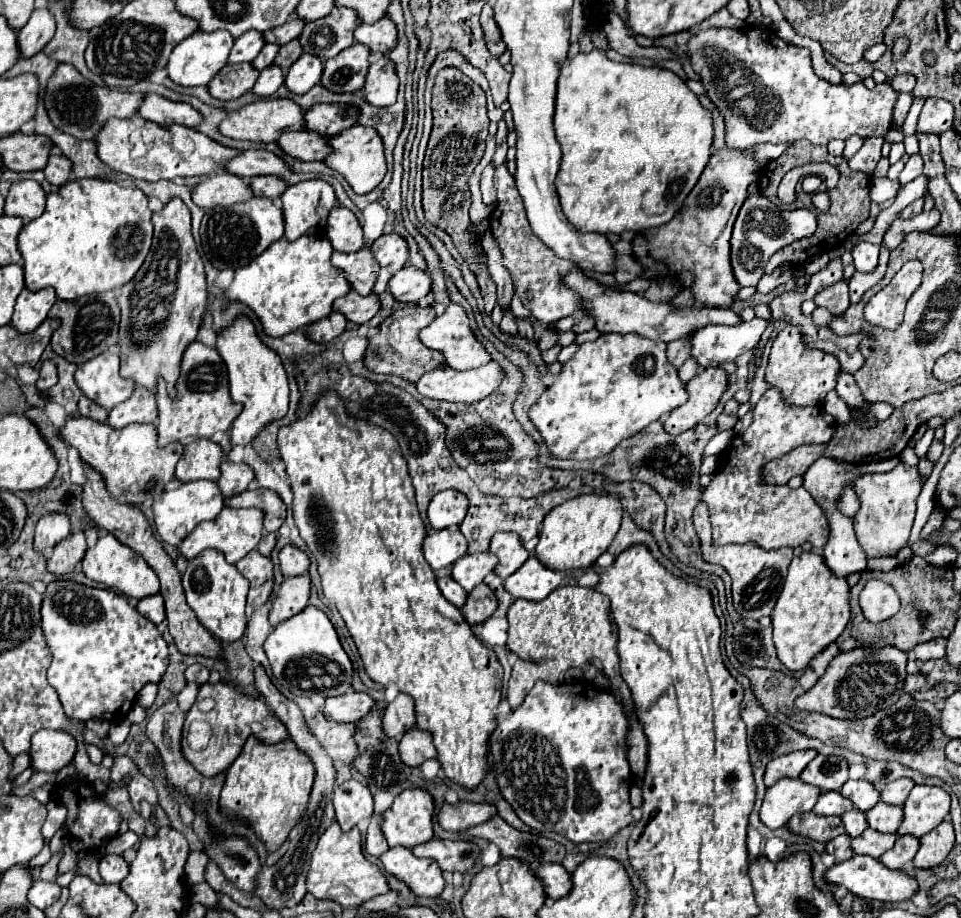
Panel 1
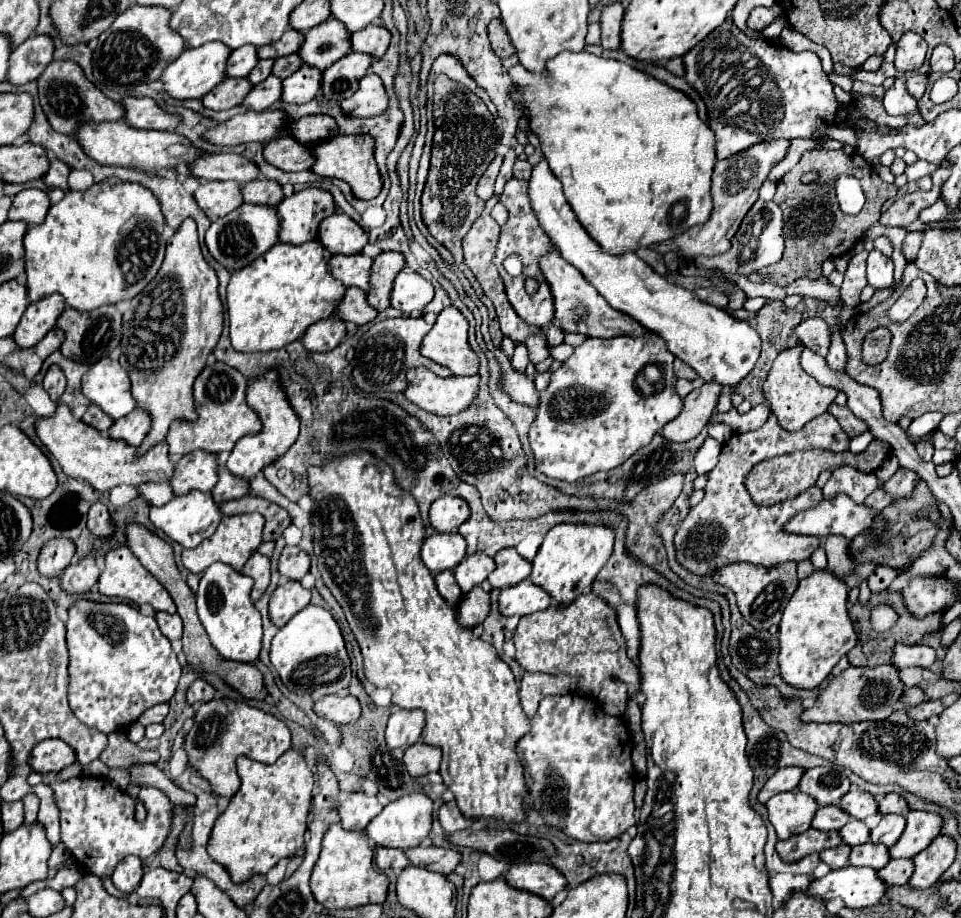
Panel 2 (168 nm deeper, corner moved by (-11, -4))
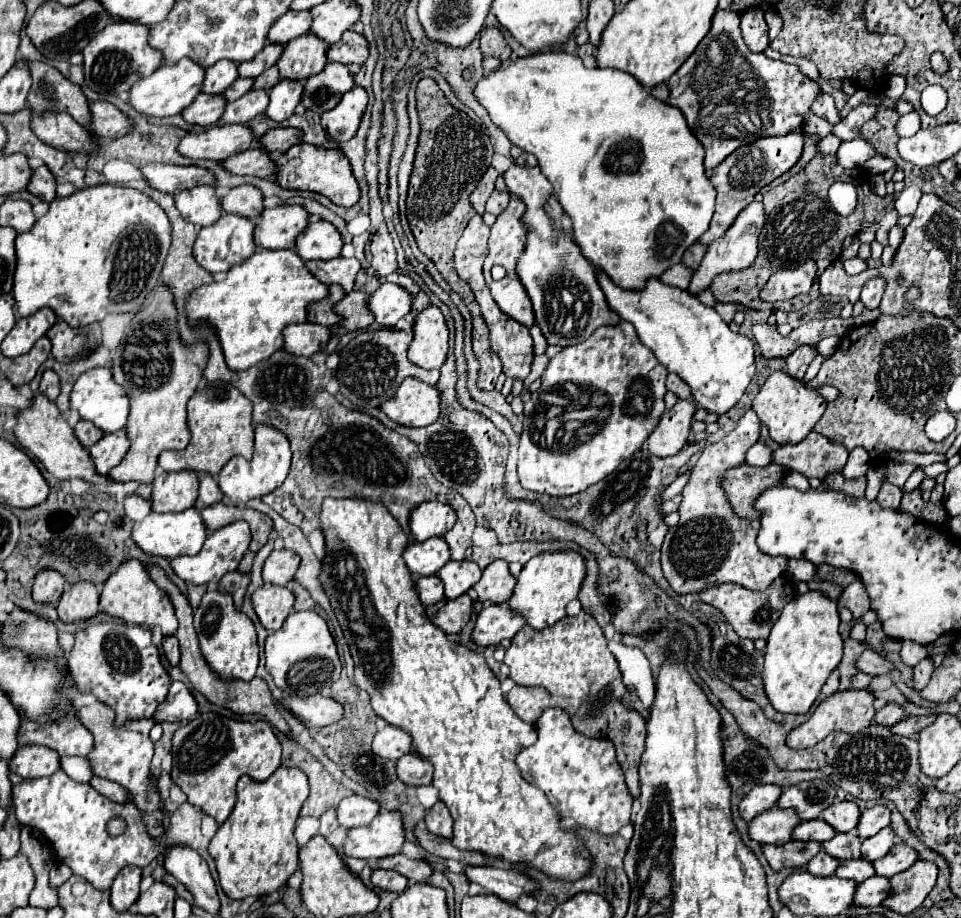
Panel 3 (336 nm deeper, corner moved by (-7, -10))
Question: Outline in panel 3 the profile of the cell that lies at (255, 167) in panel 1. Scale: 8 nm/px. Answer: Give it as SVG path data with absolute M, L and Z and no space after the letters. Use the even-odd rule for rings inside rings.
M145 165L139 167L147 179L147 183L165 193L177 193L183 189L199 187L199 185L213 185L215 173L205 167L177 167L177 165Z

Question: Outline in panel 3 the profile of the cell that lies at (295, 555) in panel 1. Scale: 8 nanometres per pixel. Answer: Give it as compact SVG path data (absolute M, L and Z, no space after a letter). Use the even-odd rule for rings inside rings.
M281 549L281 551L273 551L265 565L263 565L263 579L265 583L271 583L271 585L287 585L297 569L299 569L299 563L301 563L301 557L293 551L287 551L287 549Z

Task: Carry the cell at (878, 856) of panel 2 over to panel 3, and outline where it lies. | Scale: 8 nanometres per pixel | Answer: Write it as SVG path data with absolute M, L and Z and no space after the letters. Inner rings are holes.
M859 857L859 859L849 859L849 861L843 861L839 867L837 867L837 877L841 879L853 879L855 883L863 883L865 879L873 877L875 875L875 867L871 861Z

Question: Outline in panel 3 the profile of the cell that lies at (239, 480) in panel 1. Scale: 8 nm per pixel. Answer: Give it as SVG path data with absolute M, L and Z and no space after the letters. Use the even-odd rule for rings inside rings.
M203 473L201 479L199 479L199 499L195 503L195 507L201 511L209 505L215 505L215 503L221 503L223 501L223 493L219 491L219 485L217 481L209 475L209 473Z

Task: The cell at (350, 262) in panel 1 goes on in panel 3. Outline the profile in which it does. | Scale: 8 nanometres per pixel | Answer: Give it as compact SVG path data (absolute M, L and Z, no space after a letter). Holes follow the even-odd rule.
M339 257L339 259L331 259L331 261L307 261L305 267L325 285L331 283L339 283L347 293L353 289L355 285L355 277L361 269L361 263L351 257Z

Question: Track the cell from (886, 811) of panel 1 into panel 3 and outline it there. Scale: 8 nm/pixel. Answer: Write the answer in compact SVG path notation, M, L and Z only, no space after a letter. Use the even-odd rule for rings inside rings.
M891 827L881 829L877 835L863 841L861 857L869 859L869 861L877 861L877 859L885 857L889 853L889 849L893 847L893 839L895 839L895 831Z

